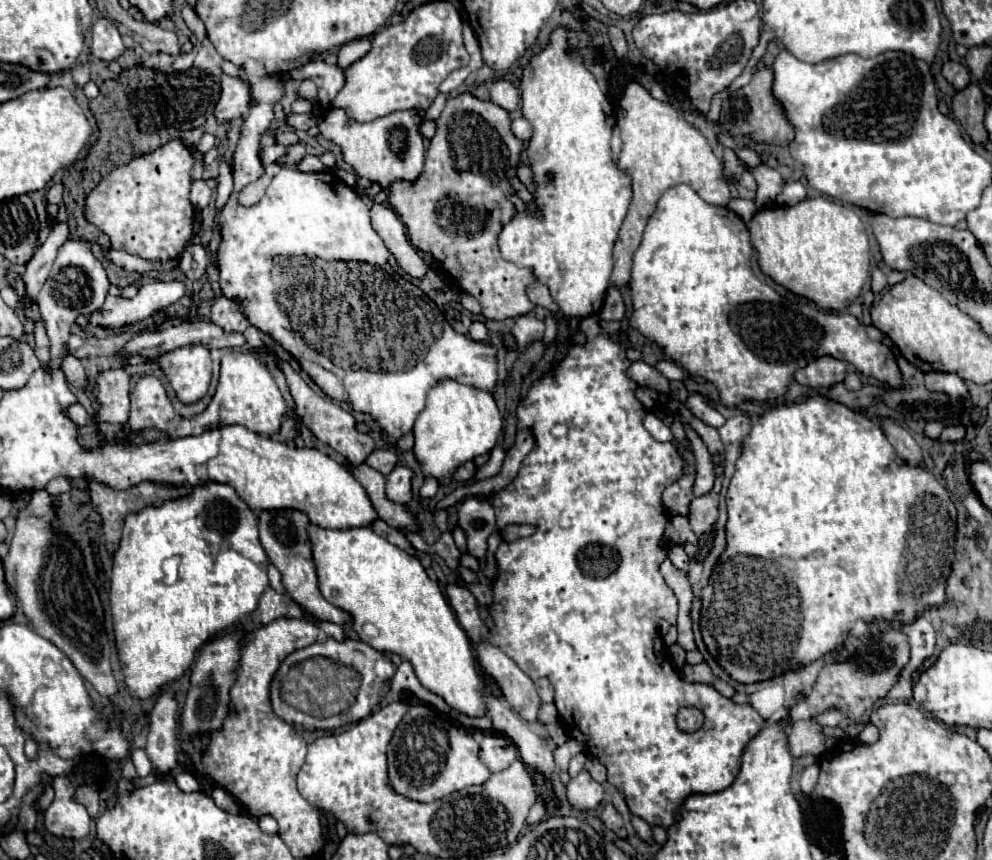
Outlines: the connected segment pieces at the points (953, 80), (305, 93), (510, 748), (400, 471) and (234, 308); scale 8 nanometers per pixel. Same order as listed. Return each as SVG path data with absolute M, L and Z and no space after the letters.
M953 60L945 62L945 64L941 66L941 74L945 76L945 80L947 80L955 90L963 90L963 88L971 82L971 76L969 76L967 66L961 64L961 62L953 62Z
M303 80L299 86L299 96L309 102L315 102L315 94L317 94L317 86L311 80Z
M485 734L479 744L479 760L491 770L505 770L517 758L517 748L511 740L497 734Z
M397 466L385 476L385 496L395 504L407 504L411 500L411 476L407 466Z
M225 296L215 298L211 306L211 322L221 326L223 330L233 330L233 332L243 332L249 326L249 320L243 316L237 302Z

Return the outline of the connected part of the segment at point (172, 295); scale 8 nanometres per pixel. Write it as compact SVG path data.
M179 280L143 284L137 296L131 300L121 296L107 296L103 308L93 312L89 322L91 326L103 326L103 328L121 328L127 324L135 324L155 314L161 306L177 302L185 294L187 288Z

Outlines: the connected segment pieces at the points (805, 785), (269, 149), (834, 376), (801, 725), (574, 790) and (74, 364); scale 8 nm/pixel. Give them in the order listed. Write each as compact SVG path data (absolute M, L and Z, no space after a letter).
M817 764L809 766L809 768L801 774L801 790L803 790L805 794L811 794L811 790L813 790L815 784L817 784L817 776L819 776L819 766L817 766Z
M273 144L273 146L265 146L263 150L261 150L261 162L267 166L267 164L271 164L271 162L275 162L281 154L285 152L285 146L279 146L279 144Z
M823 356L823 358L817 358L815 362L811 362L809 366L797 370L795 380L799 384L811 386L811 388L829 388L837 382L843 382L845 374L847 374L847 364L843 360Z
M813 720L793 722L787 732L789 752L793 758L801 758L807 754L821 756L825 752L825 734L823 728Z
M587 770L579 772L569 784L567 784L567 800L575 810L595 810L599 808L603 800L603 786L595 782Z
M65 356L63 360L63 372L69 380L69 384L73 384L73 388L79 388L79 390L85 390L87 388L87 376L85 376L85 370L81 366L81 362L75 358L75 356Z

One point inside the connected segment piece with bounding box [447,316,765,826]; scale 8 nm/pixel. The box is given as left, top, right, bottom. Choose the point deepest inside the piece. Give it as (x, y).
(586, 618)

